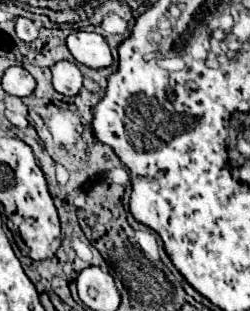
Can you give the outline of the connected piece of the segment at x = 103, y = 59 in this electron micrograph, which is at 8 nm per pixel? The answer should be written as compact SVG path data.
M78 30L72 32L66 38L66 46L76 58L76 62L88 66L88 68L104 68L112 64L112 54L108 48L108 42L96 34L96 32L86 32Z

